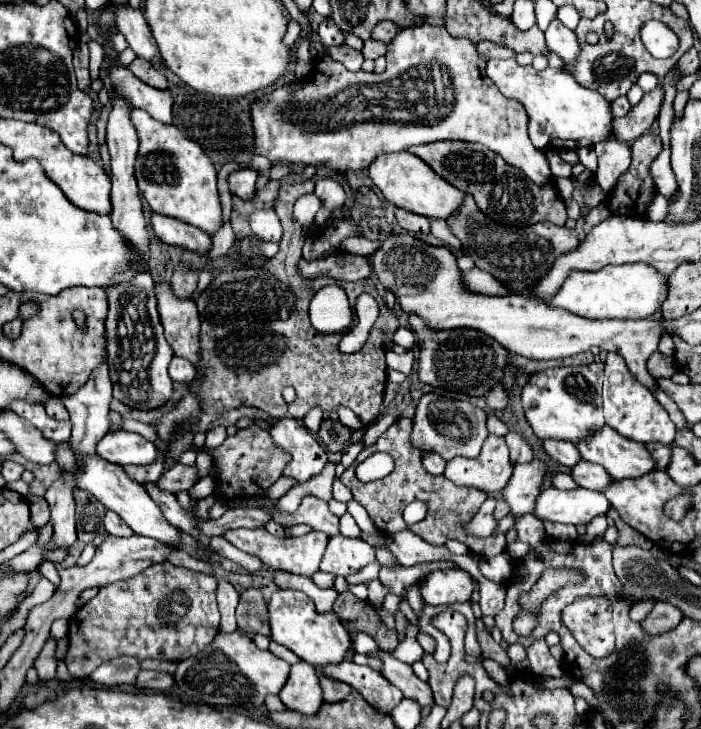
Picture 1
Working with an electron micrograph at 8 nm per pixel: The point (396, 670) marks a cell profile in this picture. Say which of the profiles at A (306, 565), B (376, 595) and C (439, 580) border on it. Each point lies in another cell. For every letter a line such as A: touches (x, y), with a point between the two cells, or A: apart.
A: apart
B: apart
C: apart

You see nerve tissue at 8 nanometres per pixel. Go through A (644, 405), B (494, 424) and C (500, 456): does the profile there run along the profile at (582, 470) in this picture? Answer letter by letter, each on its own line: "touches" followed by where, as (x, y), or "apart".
A: apart
B: apart
C: apart

